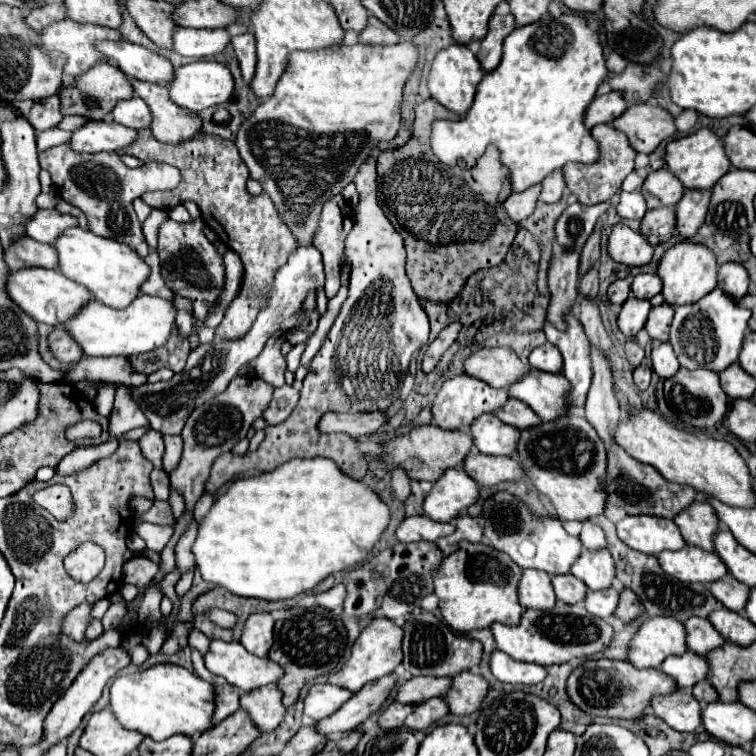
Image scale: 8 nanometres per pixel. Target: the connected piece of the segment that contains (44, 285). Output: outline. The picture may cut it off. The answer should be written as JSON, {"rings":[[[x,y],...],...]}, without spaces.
{"rings":[[[21,268],[21,270],[11,270],[5,282],[7,296],[25,312],[29,314],[35,322],[43,322],[49,326],[59,326],[75,312],[81,310],[83,304],[89,302],[89,292],[81,286],[75,284],[73,280],[67,280],[63,274],[57,270],[47,270],[47,268]]]}

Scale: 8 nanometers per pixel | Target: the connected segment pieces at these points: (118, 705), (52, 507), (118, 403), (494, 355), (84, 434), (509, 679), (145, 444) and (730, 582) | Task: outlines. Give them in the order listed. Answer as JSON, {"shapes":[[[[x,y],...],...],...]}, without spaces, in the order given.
{"shapes":[[[[155,664],[133,674],[117,676],[109,692],[109,708],[127,730],[137,730],[153,740],[167,740],[173,734],[193,736],[211,728],[213,686],[193,672],[175,664]]],[[[62,484],[48,486],[33,495],[34,502],[55,516],[57,520],[65,520],[71,514],[71,492]]],[[[117,386],[117,396],[115,396],[115,406],[109,416],[109,434],[111,438],[121,438],[133,428],[147,426],[145,414],[139,410],[139,406],[131,400],[129,390],[125,386]]],[[[479,348],[465,358],[463,370],[493,388],[509,388],[529,370],[529,366],[525,366],[509,348]]],[[[85,419],[73,424],[66,431],[75,431],[75,434],[67,434],[69,440],[75,440],[75,438],[97,438],[101,434],[101,426],[95,420]]],[[[495,650],[491,654],[489,668],[499,682],[507,682],[507,684],[539,684],[547,676],[543,666],[517,662],[501,650]]],[[[147,432],[141,440],[139,440],[139,446],[141,446],[141,452],[143,456],[153,462],[155,468],[161,468],[161,458],[163,458],[163,452],[165,452],[165,446],[163,446],[163,436],[159,432]]],[[[729,572],[711,582],[709,584],[709,590],[711,594],[721,602],[725,604],[729,610],[735,610],[735,612],[743,612],[745,608],[745,602],[747,602],[747,594],[749,594],[749,588],[745,584],[739,584],[739,580],[735,580]]]]}

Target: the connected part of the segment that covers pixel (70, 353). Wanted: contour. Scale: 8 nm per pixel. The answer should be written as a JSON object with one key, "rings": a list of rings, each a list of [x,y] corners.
{"rings":[[[53,328],[53,332],[49,334],[47,342],[49,342],[51,354],[53,354],[59,362],[73,364],[73,362],[77,362],[77,360],[83,356],[83,352],[81,352],[79,346],[75,344],[75,340],[73,340],[67,332],[63,332],[63,328]]]}

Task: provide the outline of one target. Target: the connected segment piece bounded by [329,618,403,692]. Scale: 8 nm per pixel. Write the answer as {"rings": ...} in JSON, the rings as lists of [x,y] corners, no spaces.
{"rings":[[[373,618],[373,622],[367,628],[363,628],[359,638],[355,640],[351,658],[341,668],[341,672],[335,672],[329,676],[329,684],[357,692],[367,682],[373,682],[373,680],[379,680],[383,676],[391,674],[401,662],[401,638],[403,638],[403,630],[399,626],[395,626],[389,618]]]}

